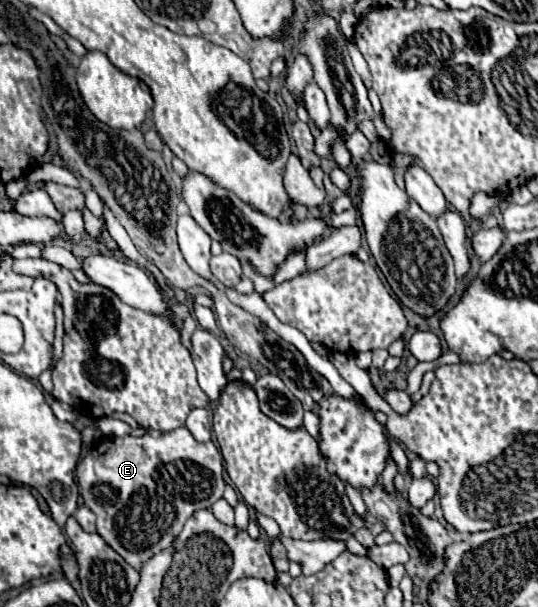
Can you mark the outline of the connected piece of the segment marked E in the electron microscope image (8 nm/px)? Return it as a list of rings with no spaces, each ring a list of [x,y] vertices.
[[[185,427],[161,437],[105,437],[77,463],[77,483],[85,505],[97,515],[97,533],[139,571],[149,557],[171,547],[175,537],[181,533],[183,523],[195,511],[209,509],[217,499],[221,499],[225,487],[223,457],[211,441],[197,443]]]

